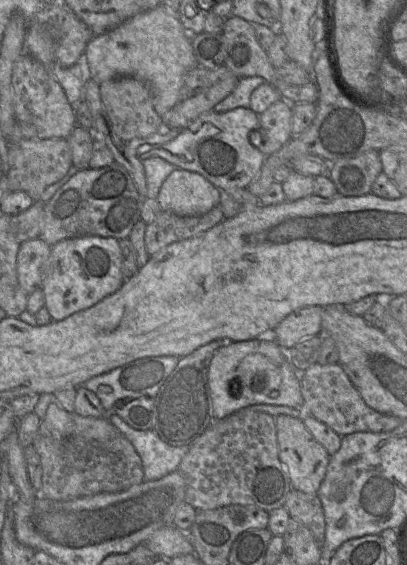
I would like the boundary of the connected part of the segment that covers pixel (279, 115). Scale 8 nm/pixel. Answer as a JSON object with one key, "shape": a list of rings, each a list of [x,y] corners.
{"shape":[[[283,98],[273,103],[259,115],[259,129],[250,132],[253,146],[265,156],[277,152],[293,137],[291,117],[291,103]]]}

